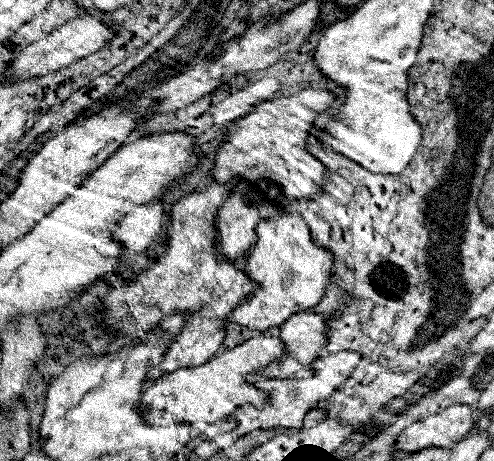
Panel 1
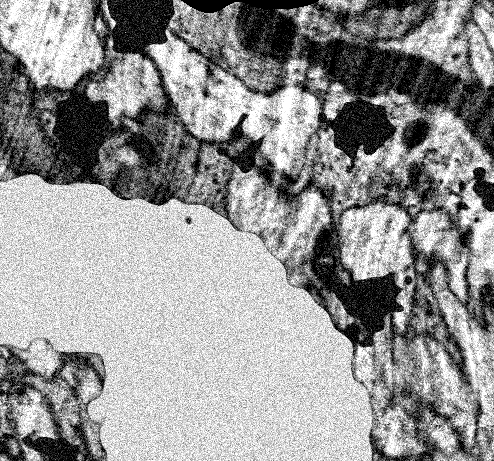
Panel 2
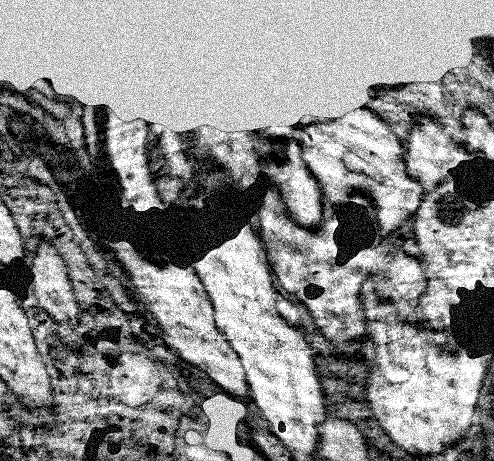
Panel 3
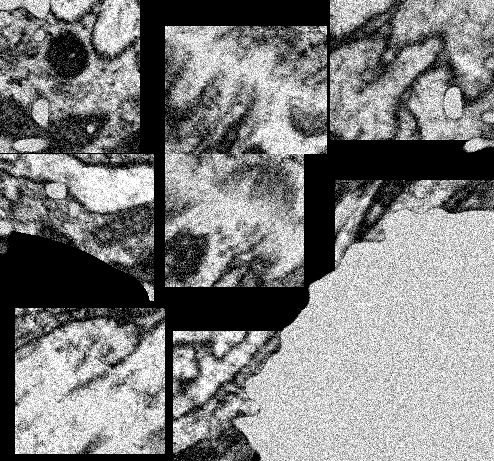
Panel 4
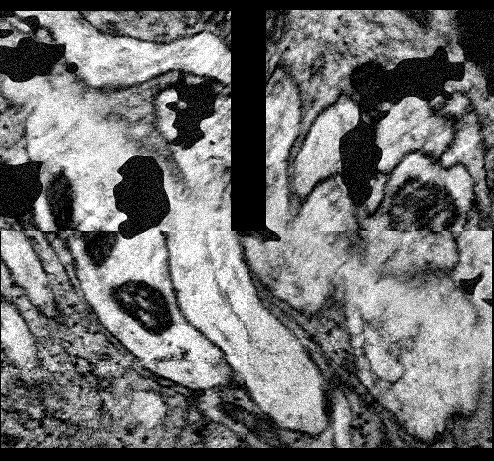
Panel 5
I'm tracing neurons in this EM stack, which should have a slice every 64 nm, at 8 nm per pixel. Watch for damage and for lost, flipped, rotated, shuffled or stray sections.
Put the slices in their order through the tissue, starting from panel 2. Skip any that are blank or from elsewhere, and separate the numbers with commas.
2, 1, 3, 4, 5

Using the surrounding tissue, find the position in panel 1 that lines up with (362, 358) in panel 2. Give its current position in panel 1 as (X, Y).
(189, 273)

